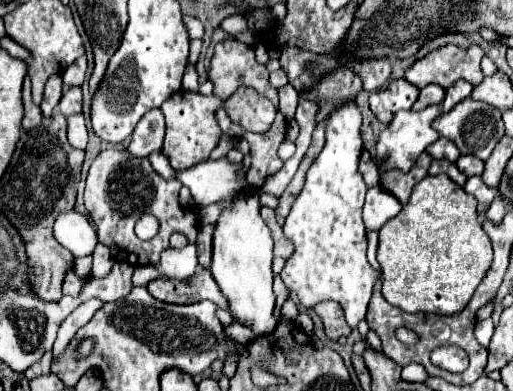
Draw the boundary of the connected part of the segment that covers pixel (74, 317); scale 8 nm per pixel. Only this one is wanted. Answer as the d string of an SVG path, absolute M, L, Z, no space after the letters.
M88 300L84 304L80 304L62 324L58 330L58 338L54 342L54 354L60 354L60 350L64 350L64 346L68 346L68 338L72 338L72 334L76 334L76 330L80 326L84 326L102 306L102 300Z

